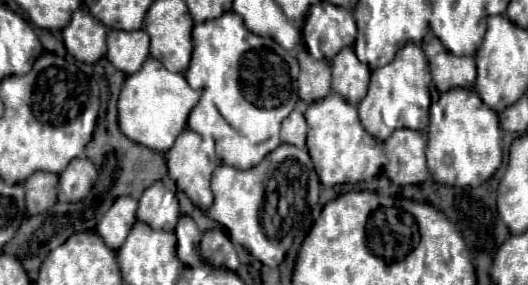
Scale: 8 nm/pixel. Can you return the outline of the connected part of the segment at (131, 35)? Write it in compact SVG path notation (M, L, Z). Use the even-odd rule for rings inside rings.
M110 30L108 32L108 54L106 58L124 74L134 74L142 68L144 60L150 54L150 38L144 30L124 32Z

